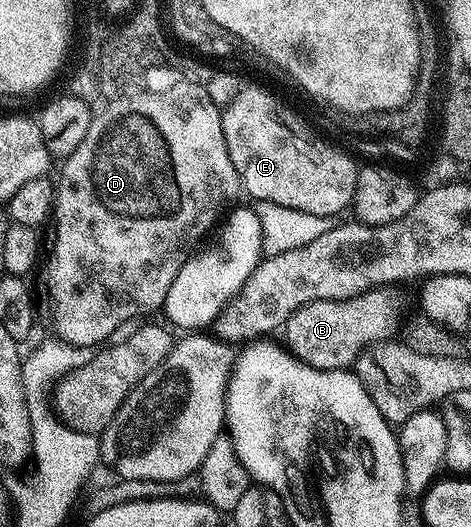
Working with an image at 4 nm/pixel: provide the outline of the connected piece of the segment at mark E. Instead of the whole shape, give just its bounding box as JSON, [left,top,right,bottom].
[222,84,359,218]

